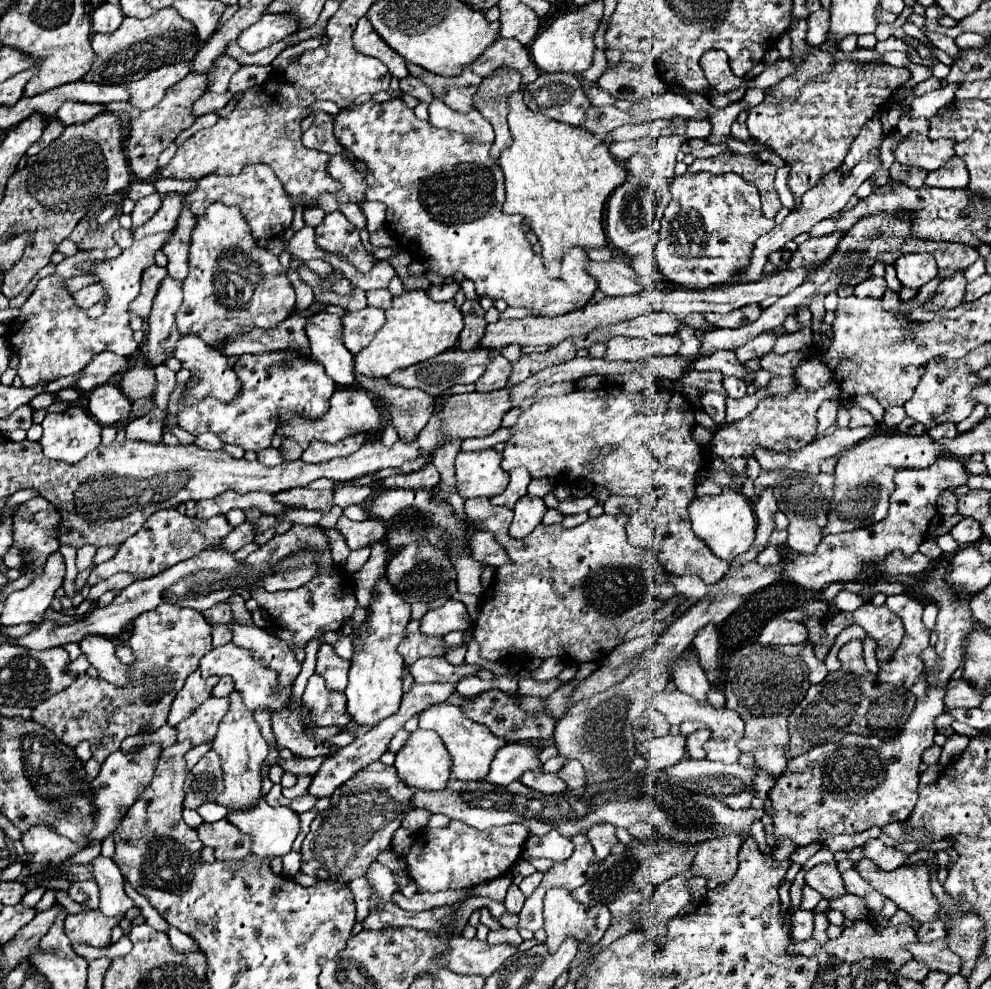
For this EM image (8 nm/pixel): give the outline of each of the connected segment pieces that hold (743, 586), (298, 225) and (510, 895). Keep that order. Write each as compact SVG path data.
M940 455L930 467L926 469L898 469L894 475L894 491L890 495L890 509L888 517L876 525L854 529L840 535L826 535L814 553L790 553L786 559L782 559L776 565L760 565L756 561L742 565L734 573L728 575L728 579L716 583L716 585L704 585L698 577L674 577L672 585L676 587L678 597L686 597L690 601L702 601L712 599L726 589L730 589L734 595L750 595L758 589L764 589L772 585L774 581L792 581L804 589L822 591L826 585L834 581L862 581L866 579L862 575L864 565L874 565L882 561L892 551L902 551L906 557L918 551L920 543L926 537L928 523L936 515L936 497L942 489L954 489L958 485L964 485L968 479L966 467L956 459L948 455Z
M289 196L289 197L294 203L294 218L293 218L291 227L293 228L295 232L297 232L305 226L305 223L303 220L303 211L305 208L301 204L298 198L295 198L293 196Z
M511 884L507 890L506 901L504 901L504 907L508 913L520 913L524 905L524 895L522 891L518 889L518 885Z

